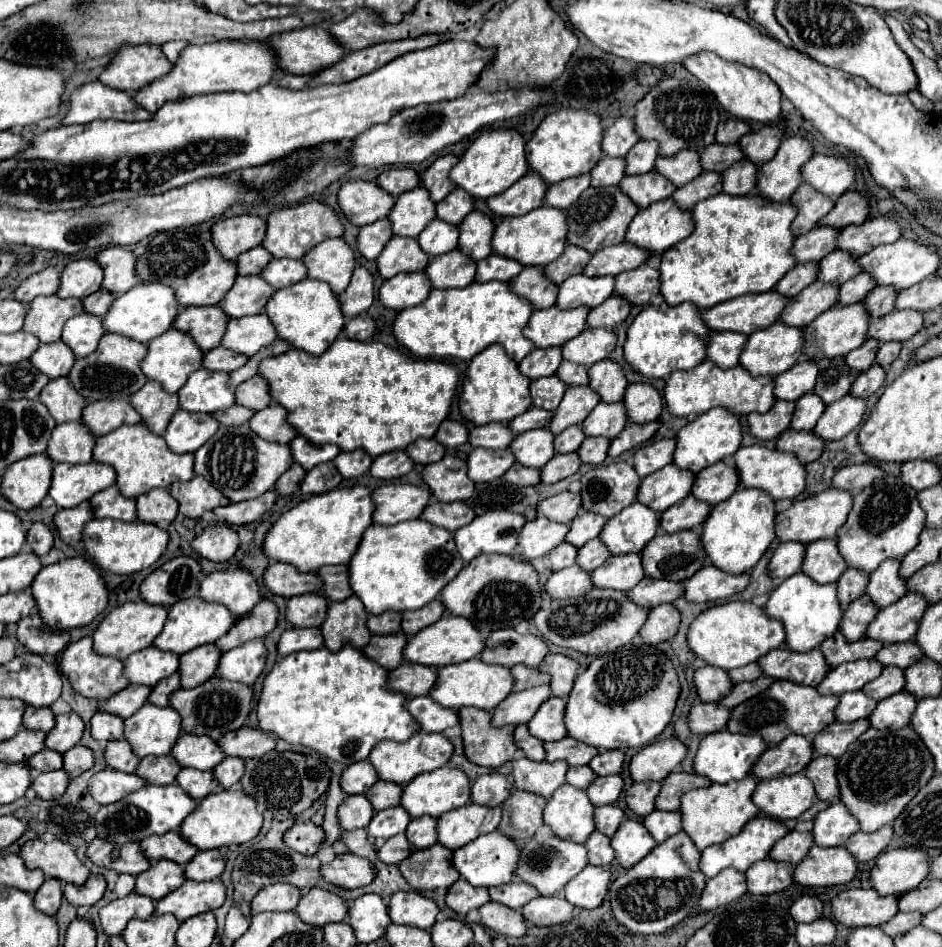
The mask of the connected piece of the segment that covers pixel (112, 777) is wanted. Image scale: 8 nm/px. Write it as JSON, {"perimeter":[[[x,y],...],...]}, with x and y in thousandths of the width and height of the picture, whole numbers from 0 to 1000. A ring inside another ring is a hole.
{"perimeter":[[[116,810],[101,816],[94,825],[97,842],[101,842],[101,846],[105,846],[107,850],[124,848],[131,842],[148,835],[154,829],[156,829],[156,825],[152,820],[148,820],[143,816],[122,814],[122,812],[116,812]]]}

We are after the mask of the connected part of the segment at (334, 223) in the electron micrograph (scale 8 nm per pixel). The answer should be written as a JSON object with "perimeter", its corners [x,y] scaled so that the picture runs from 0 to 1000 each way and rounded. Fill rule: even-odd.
{"perimeter":[[[324,212],[313,219],[298,219],[292,221],[283,229],[283,250],[279,254],[279,261],[290,267],[290,271],[307,271],[307,273],[320,273],[330,265],[334,259],[339,259],[345,252],[364,250],[366,238],[362,229],[341,212]]]}

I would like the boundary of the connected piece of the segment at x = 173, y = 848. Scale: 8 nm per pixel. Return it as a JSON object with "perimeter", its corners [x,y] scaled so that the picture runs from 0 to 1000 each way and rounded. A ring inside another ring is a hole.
{"perimeter":[[[188,878],[173,880],[173,882],[167,882],[167,884],[160,882],[160,884],[150,888],[150,897],[160,911],[169,909],[169,907],[179,907],[179,909],[190,911],[192,916],[196,916],[211,899],[201,888],[194,888],[192,880],[188,880]]]}

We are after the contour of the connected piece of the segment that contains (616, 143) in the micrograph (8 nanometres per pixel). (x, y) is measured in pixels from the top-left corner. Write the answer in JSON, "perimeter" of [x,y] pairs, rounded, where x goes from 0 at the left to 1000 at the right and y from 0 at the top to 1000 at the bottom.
{"perimeter":[[[657,124],[646,136],[642,136],[640,145],[640,159],[649,166],[663,166],[666,159],[678,149],[680,145],[674,138],[674,130],[670,124]]]}

